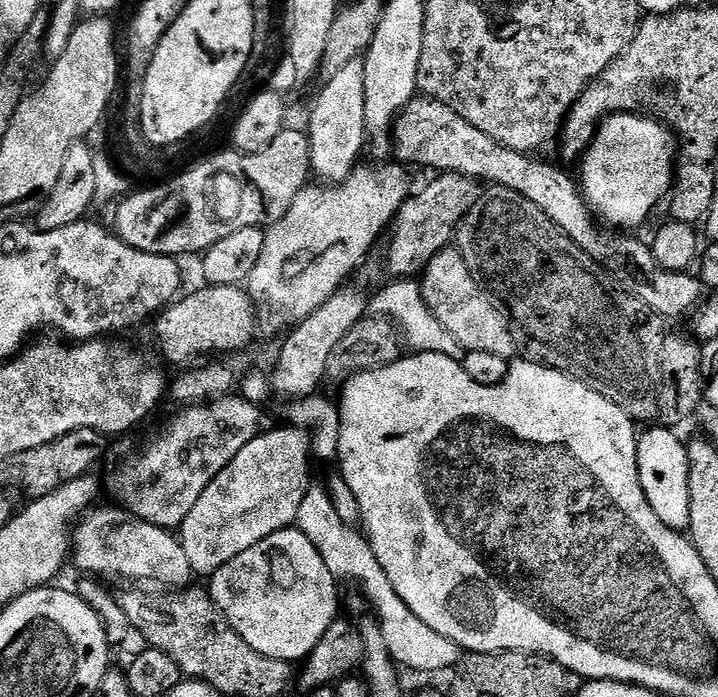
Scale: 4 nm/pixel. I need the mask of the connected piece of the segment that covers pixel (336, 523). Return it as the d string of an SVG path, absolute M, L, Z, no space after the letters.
M311 483L306 498L299 506L295 527L314 543L323 562L329 567L337 581L350 580L356 582L365 592L369 602L376 610L375 617L386 639L387 648L399 667L410 668L416 672L444 672L455 669L462 659L462 650L450 638L442 638L442 634L430 630L422 618L418 618L406 603L402 602L398 592L387 578L378 558L374 555L367 537L357 529L346 526L338 515L333 500L323 484Z

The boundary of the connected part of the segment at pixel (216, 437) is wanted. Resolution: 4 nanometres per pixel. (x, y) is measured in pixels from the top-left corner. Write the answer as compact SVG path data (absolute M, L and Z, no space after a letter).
M229 394L219 397L211 402L185 407L180 413L165 426L164 432L160 432L148 445L144 452L137 454L133 460L128 460L112 477L106 480L106 488L112 491L112 496L117 505L122 506L123 511L136 516L139 520L150 522L159 528L169 530L179 529L184 523L186 514L194 510L194 502L202 498L202 490L210 486L210 482L223 468L230 466L232 459L254 438L259 436L265 427L261 405L252 404L240 394Z

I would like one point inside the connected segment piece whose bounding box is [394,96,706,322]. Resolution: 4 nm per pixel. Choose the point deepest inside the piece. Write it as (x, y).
(427, 132)

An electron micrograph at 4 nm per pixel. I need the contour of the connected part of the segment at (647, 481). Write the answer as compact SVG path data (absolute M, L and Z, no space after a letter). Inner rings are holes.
M655 426L636 441L638 474L642 490L658 518L666 526L677 530L687 529L690 522L690 472L685 441L675 436L668 426Z

